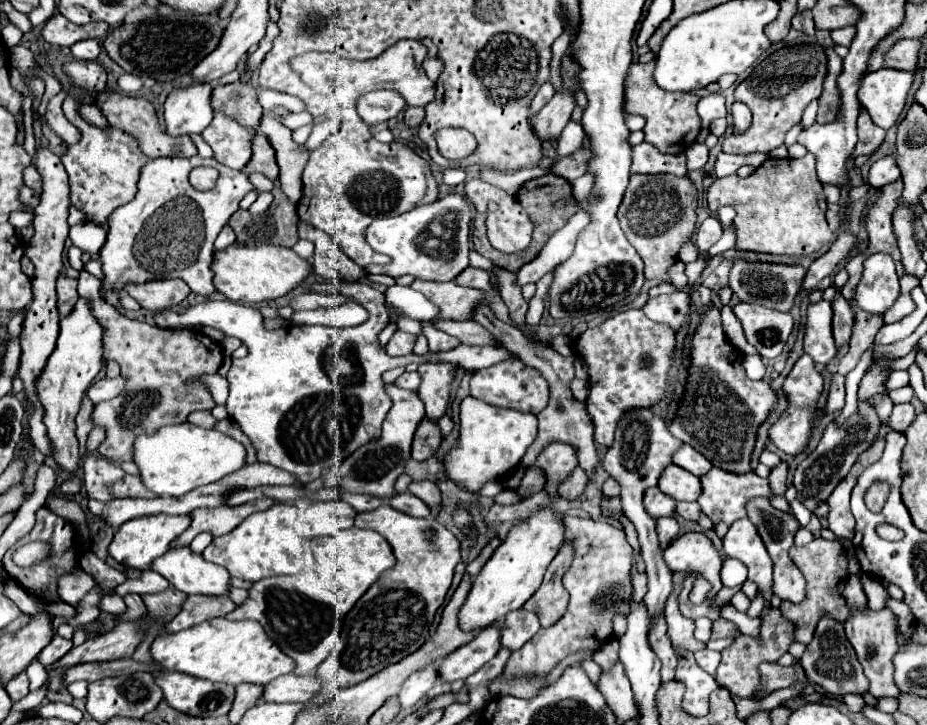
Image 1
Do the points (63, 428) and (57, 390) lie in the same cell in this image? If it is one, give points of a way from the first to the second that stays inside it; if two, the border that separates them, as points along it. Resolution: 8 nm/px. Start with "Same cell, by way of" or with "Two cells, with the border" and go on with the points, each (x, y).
Same cell, by way of (63, 412), (58, 398)

